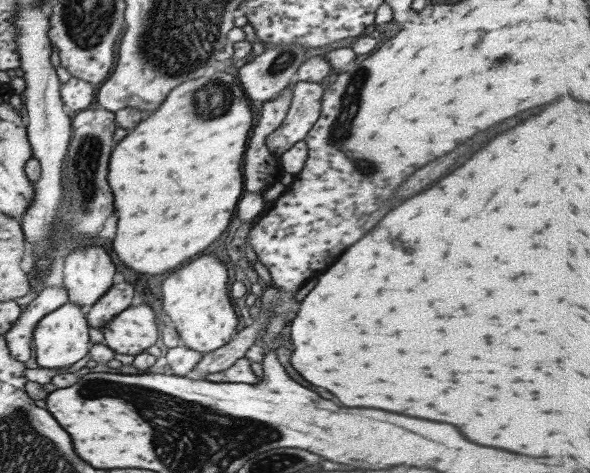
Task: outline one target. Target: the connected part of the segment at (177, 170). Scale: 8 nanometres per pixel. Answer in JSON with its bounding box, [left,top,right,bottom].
[108,70,252,276]

